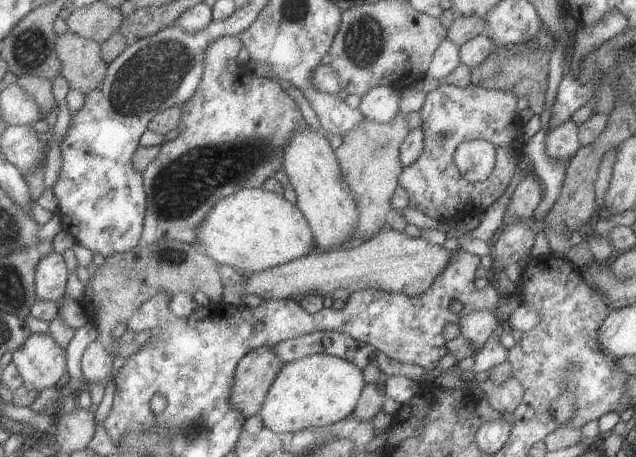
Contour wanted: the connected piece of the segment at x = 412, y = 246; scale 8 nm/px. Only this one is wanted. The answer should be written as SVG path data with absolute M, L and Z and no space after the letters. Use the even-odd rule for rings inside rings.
M383 229L358 247L333 252L316 250L290 263L253 273L243 287L243 296L256 295L265 301L307 295L310 290L317 295L331 296L337 289L345 289L349 293L363 289L385 289L414 297L430 288L454 252L426 241L421 236L411 237L398 230Z

